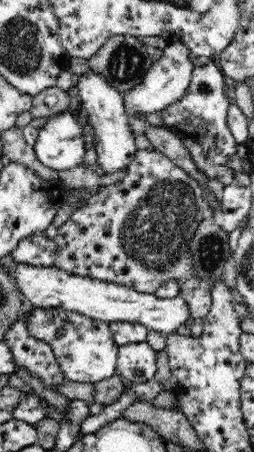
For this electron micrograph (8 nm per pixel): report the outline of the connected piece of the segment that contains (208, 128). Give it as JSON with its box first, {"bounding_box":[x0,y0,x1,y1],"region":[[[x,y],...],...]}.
{"bounding_box":[159,62,238,186],"region":[[[214,62],[195,67],[193,76],[185,94],[174,103],[168,105],[168,109],[160,111],[159,115],[164,120],[167,128],[182,141],[188,148],[193,162],[205,177],[218,179],[224,186],[235,181],[234,170],[228,166],[228,161],[236,155],[238,143],[228,128],[229,103],[224,93],[224,74]]]}

